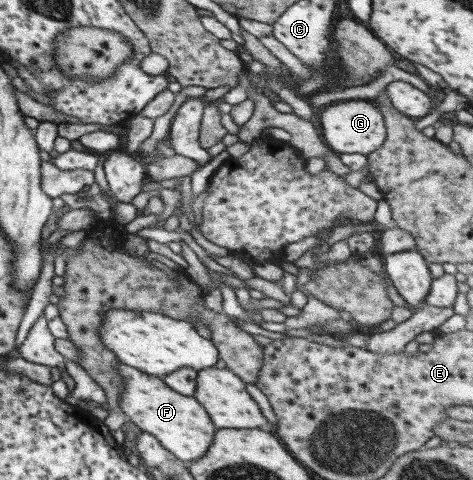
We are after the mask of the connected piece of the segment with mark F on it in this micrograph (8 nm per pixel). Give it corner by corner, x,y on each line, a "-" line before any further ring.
123,363
116,364
116,374
120,376
124,388
118,396
119,409
127,416
129,429
151,434
165,450
185,463
205,454
216,428
193,397
183,396
171,390
161,378

